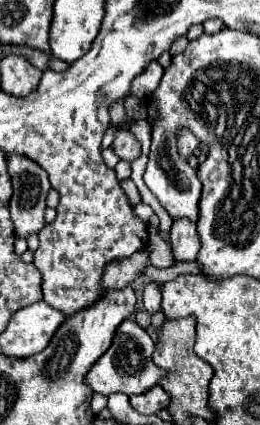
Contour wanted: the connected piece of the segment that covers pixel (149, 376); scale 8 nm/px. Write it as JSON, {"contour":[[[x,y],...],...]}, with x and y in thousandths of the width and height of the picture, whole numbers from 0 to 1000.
{"contour":[[[481,753],[450,772],[450,786],[435,795],[427,819],[335,875],[327,904],[350,908],[358,922],[396,927],[396,932],[419,932],[435,922],[473,922],[488,932],[504,932],[504,927],[550,927],[581,908],[596,908],[612,899],[612,889],[627,889],[627,871],[612,871],[588,856],[581,833],[588,833],[588,800],[581,800],[581,791],[519,753]]]}

